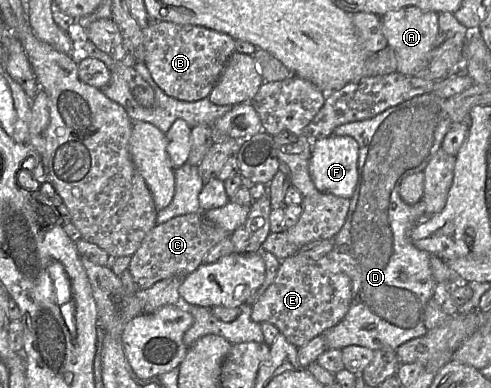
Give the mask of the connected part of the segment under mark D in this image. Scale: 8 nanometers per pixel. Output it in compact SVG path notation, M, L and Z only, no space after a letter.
M433 92L413 96L378 115L339 125L335 135L353 137L359 145L358 180L346 220L333 237L333 249L326 256L336 263L351 281L351 303L344 318L322 335L328 349L342 350L358 345L371 350L395 351L411 339L426 334L425 307L440 282L464 283L458 273L434 254L416 248L409 233L425 216L424 201L410 204L400 196L402 180L411 174L424 172L429 161L442 148L443 139L452 126L445 109L445 100Z

